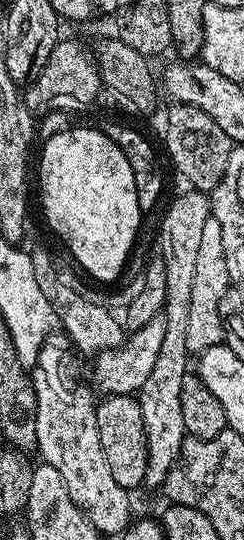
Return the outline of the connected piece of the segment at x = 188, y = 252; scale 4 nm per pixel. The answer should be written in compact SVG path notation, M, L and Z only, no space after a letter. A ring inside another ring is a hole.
M186 191L167 209L163 217L163 245L161 256L165 263L165 303L162 316L165 319L165 335L161 342L161 352L153 363L153 371L149 379L140 387L137 400L141 407L141 419L145 420L146 429L146 471L144 486L160 488L168 477L169 471L175 465L180 455L180 449L187 438L184 419L181 416L181 383L189 375L187 360L189 354L185 343L185 330L189 324L189 298L193 295L193 267L197 267L197 247L201 244L201 230L205 227L205 219L211 216L211 202L208 194L203 191Z

